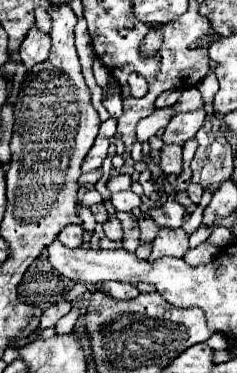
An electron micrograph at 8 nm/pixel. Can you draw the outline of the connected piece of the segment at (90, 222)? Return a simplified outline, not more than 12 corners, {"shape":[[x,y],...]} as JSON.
{"shape":[[79,205],[77,215],[83,221],[83,229],[93,233],[95,217],[89,207]]}

